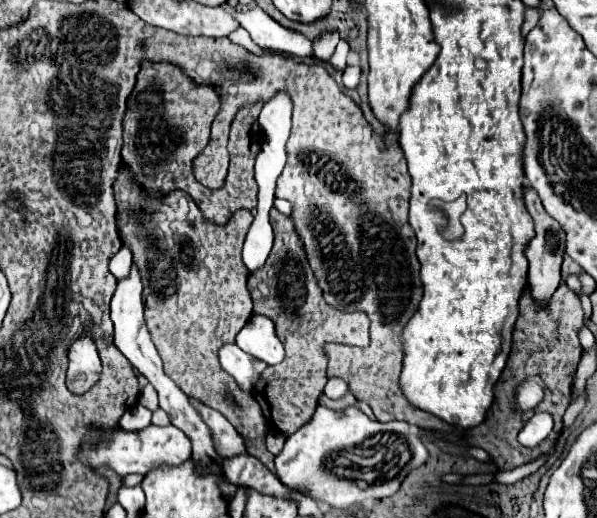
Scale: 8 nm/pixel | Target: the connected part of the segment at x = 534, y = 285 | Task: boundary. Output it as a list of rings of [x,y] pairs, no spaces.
[[[524,189],[524,201],[526,201],[526,209],[534,219],[536,225],[536,237],[528,243],[528,251],[526,257],[530,261],[530,269],[528,269],[528,285],[530,285],[530,295],[538,305],[548,305],[550,297],[554,295],[556,287],[562,283],[562,261],[564,261],[564,253],[566,253],[566,243],[564,243],[564,231],[560,229],[560,225],[546,213],[540,197],[536,191],[532,189]]]

